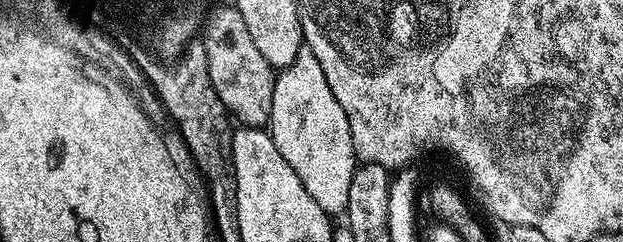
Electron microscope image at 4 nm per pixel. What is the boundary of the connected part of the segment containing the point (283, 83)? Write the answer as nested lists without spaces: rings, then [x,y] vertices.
[[[301,48],[293,62],[275,75],[268,131],[276,150],[296,170],[296,178],[304,182],[304,190],[312,194],[316,206],[327,214],[345,213],[356,167],[352,130],[344,106],[336,102],[336,94],[332,94],[328,78],[324,78],[324,70],[320,70],[320,62],[310,48]]]

